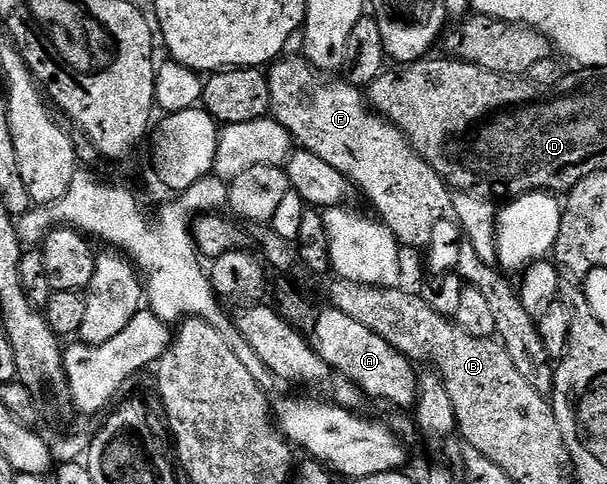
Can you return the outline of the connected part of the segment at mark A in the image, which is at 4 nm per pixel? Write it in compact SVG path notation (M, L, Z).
M328 305L322 307L313 319L313 332L307 335L313 351L319 353L337 375L350 379L370 400L382 399L393 407L412 408L417 402L419 375L416 370L413 372L411 360L383 341L379 333L371 333L371 329L359 325L359 321L351 321L347 313L339 313Z

